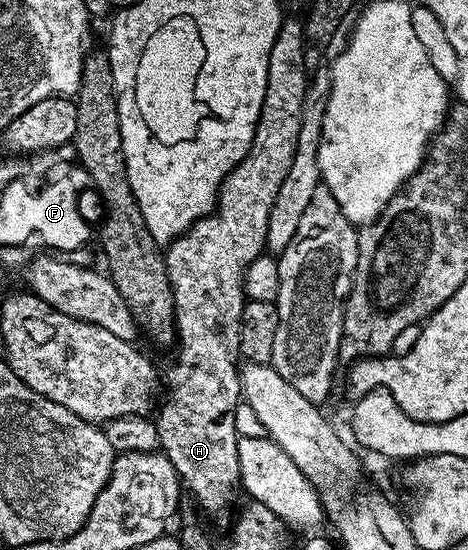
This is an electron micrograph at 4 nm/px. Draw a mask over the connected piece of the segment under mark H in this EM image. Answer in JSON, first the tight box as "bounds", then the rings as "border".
{"bounds":[154,21,310,514],"border":[[[281,21],[280,31],[274,40],[274,48],[270,48],[270,64],[266,72],[266,96],[262,100],[262,112],[254,132],[252,147],[246,152],[246,156],[237,164],[230,173],[224,177],[223,184],[220,185],[220,192],[216,195],[216,208],[212,213],[204,218],[198,219],[179,238],[167,243],[164,263],[170,276],[170,284],[174,294],[174,308],[176,309],[176,337],[178,347],[180,346],[180,362],[176,362],[168,370],[168,394],[172,399],[164,402],[160,406],[160,415],[154,418],[157,436],[159,438],[159,449],[168,457],[170,464],[174,464],[176,475],[180,477],[181,483],[192,492],[193,496],[205,506],[212,514],[220,514],[232,502],[232,497],[236,494],[236,486],[241,485],[240,465],[238,464],[238,448],[236,447],[238,435],[235,430],[235,408],[242,402],[242,391],[240,386],[240,369],[236,364],[236,358],[241,357],[240,352],[240,317],[244,307],[246,297],[244,292],[244,274],[250,268],[251,262],[255,258],[265,253],[268,240],[267,228],[270,224],[270,208],[274,208],[274,196],[278,196],[278,188],[282,188],[282,180],[286,180],[286,172],[290,172],[290,164],[294,160],[294,148],[298,148],[298,132],[301,131],[303,122],[303,102],[306,100],[310,89],[310,79],[308,80],[308,58],[304,55],[306,51],[306,39],[304,36],[303,21],[288,22]]]}

